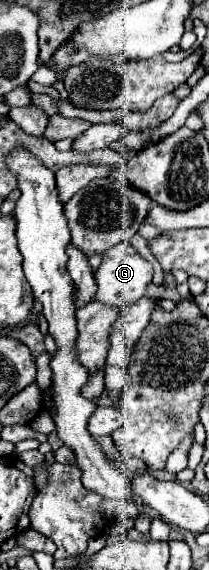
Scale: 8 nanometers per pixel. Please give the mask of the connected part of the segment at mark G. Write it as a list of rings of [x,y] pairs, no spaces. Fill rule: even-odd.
[[[120,242],[114,248],[104,252],[102,264],[96,270],[94,280],[96,280],[96,286],[98,286],[94,300],[98,300],[106,306],[124,310],[130,304],[134,304],[134,300],[140,300],[146,294],[146,284],[150,284],[150,280],[152,280],[152,266],[144,258],[140,258],[140,254],[130,244]]]

